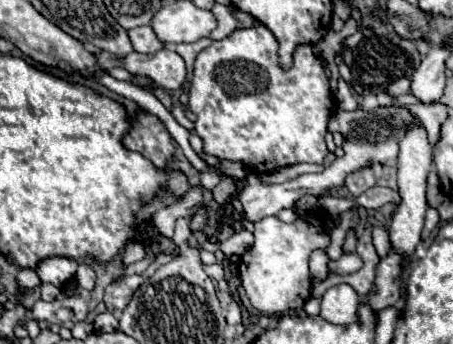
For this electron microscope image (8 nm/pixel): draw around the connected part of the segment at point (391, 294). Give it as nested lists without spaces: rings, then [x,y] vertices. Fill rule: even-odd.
[[[390,250],[390,254],[380,260],[376,282],[364,300],[372,308],[374,314],[380,314],[388,306],[402,304],[402,298],[400,298],[402,278],[400,278],[400,274],[402,274],[400,256],[394,250]]]

